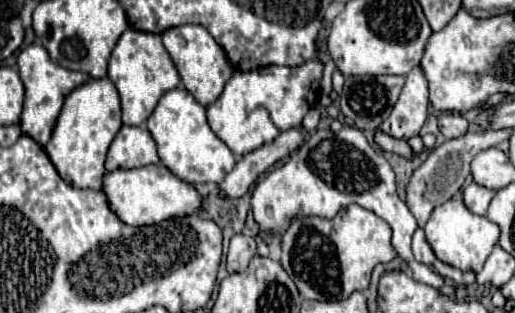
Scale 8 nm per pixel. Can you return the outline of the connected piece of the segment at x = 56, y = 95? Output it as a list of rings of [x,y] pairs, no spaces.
[[[31,43],[29,47],[25,47],[19,57],[17,57],[17,65],[19,65],[19,77],[25,85],[25,103],[23,103],[23,115],[21,115],[21,129],[25,135],[33,137],[37,143],[45,145],[51,137],[51,129],[55,125],[55,119],[63,107],[65,97],[79,85],[83,85],[85,81],[89,81],[91,77],[87,73],[79,73],[79,71],[69,71],[59,67],[57,63],[53,63],[49,59],[49,53],[45,51],[43,45],[39,43]]]

